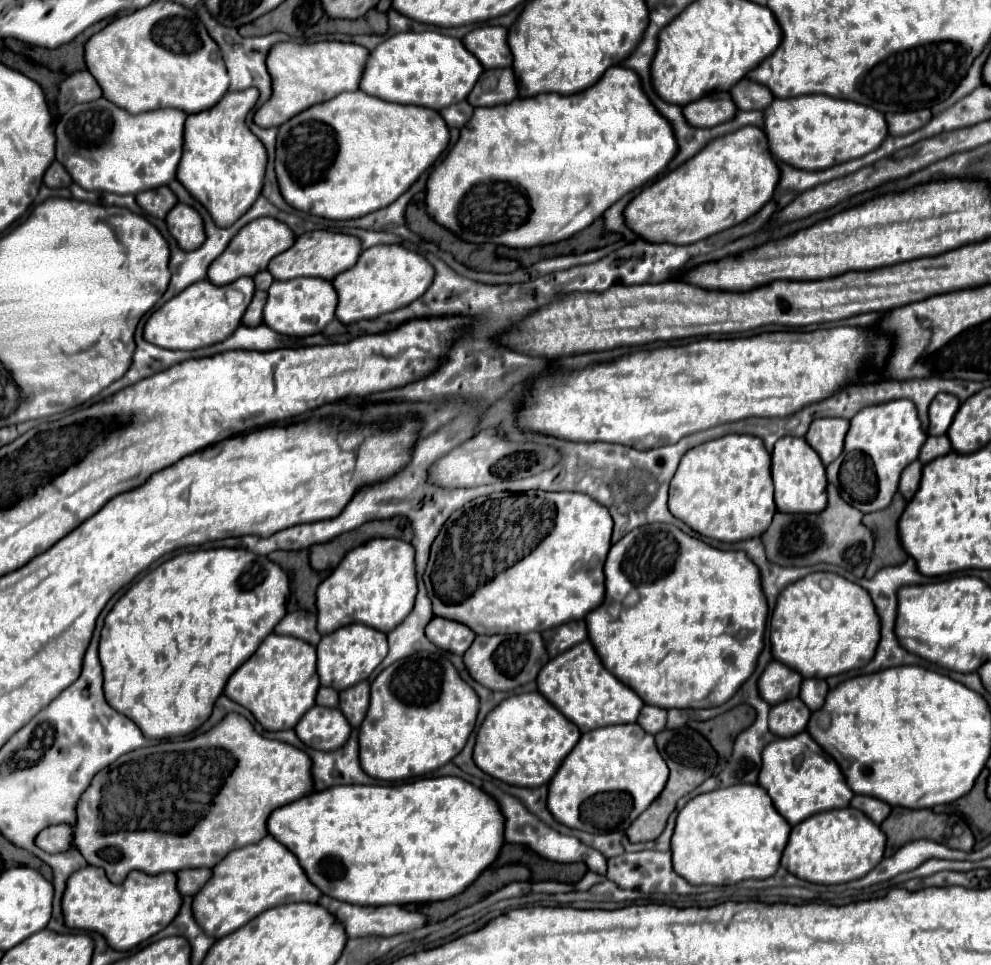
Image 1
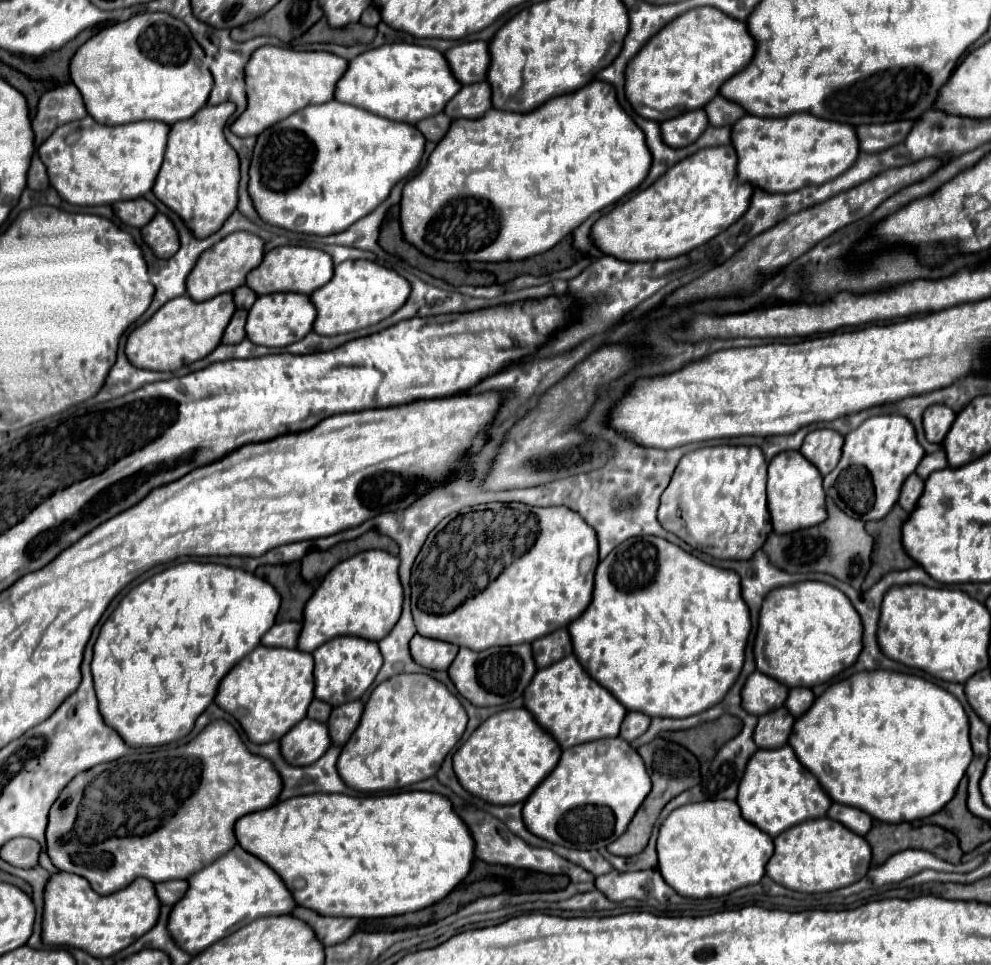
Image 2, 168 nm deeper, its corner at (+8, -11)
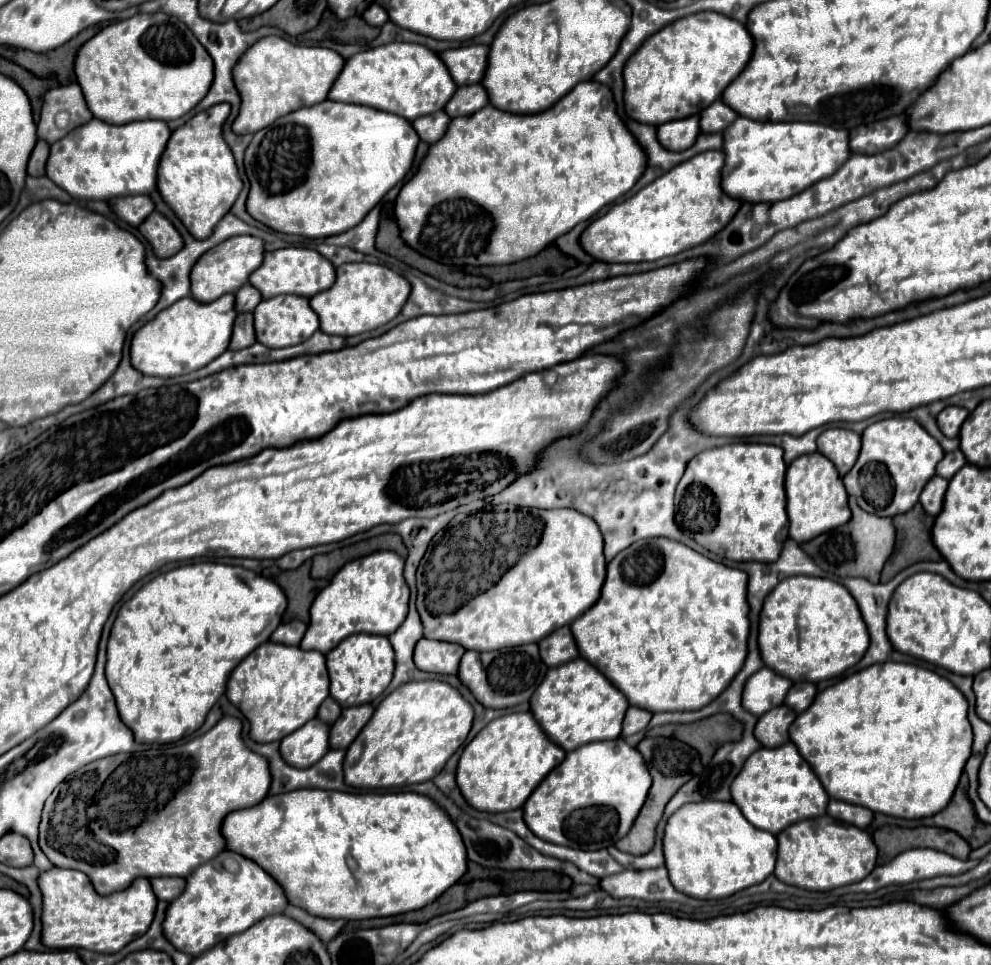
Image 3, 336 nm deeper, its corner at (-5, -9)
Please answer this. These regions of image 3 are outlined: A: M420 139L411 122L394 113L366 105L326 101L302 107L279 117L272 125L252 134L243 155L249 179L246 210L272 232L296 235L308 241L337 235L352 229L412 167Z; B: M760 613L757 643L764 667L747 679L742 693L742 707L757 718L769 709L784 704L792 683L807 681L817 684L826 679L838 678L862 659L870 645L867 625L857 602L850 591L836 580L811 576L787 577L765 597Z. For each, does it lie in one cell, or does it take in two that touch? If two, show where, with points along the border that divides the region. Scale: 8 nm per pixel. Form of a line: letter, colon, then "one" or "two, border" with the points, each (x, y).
A: one
B: two, border (764, 666), (766, 665), (792, 682)

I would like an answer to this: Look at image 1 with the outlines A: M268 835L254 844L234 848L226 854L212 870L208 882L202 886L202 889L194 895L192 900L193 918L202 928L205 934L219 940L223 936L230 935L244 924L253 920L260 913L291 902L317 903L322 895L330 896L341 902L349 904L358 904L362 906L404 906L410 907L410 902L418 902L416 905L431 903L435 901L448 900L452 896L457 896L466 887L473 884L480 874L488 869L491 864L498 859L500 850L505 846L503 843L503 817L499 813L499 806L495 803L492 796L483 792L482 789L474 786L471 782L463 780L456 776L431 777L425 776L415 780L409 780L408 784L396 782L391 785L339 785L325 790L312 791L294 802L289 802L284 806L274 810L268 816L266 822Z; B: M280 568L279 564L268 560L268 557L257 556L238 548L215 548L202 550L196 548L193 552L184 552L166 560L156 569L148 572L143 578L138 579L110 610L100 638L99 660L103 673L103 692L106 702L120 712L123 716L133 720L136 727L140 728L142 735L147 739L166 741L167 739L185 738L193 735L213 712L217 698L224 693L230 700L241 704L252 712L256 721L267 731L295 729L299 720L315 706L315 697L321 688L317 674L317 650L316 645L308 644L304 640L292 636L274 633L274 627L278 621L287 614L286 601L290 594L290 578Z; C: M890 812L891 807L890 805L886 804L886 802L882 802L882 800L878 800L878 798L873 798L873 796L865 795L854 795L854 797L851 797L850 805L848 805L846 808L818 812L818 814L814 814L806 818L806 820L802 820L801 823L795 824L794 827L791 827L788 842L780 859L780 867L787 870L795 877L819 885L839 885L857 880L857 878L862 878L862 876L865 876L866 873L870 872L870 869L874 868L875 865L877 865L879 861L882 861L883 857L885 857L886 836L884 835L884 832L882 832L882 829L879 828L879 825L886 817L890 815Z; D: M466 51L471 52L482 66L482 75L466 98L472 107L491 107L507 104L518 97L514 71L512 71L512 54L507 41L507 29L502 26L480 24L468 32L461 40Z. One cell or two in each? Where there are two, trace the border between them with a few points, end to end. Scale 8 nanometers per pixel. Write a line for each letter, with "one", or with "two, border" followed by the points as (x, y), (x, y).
A: two, border (268, 835), (277, 839), (297, 859), (307, 879), (322, 894)
B: two, border (273, 632), (229, 676), (223, 692)
C: two, border (849, 806), (855, 807), (878, 825)
D: two, border (510, 67), (496, 67), (483, 69)

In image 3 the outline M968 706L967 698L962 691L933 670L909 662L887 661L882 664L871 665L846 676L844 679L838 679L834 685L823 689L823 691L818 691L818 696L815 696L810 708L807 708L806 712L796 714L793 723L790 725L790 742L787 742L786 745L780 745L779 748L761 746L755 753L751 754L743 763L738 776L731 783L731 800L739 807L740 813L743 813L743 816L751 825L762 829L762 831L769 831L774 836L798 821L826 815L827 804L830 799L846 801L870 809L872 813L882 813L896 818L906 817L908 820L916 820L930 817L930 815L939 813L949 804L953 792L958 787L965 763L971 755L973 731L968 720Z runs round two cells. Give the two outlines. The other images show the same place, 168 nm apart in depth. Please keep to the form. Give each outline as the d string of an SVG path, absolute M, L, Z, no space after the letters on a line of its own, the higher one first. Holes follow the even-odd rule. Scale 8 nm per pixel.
M887 661L882 664L871 665L846 676L844 679L838 679L834 685L823 689L823 691L818 691L818 696L815 696L810 708L807 708L806 712L796 714L793 723L791 723L790 742L795 744L803 760L807 761L813 769L830 799L859 805L870 809L872 813L882 813L896 818L906 817L908 820L923 819L939 813L949 804L953 792L958 787L965 763L971 755L973 731L968 720L968 706L967 698L962 691L933 670L909 662Z
M793 742L779 748L761 746L743 763L730 786L731 800L745 819L774 836L798 821L826 815L829 795Z

